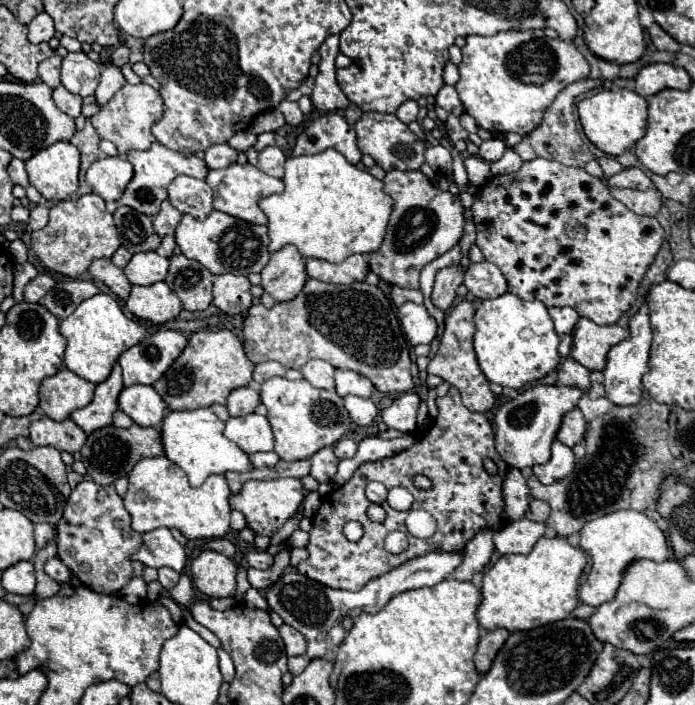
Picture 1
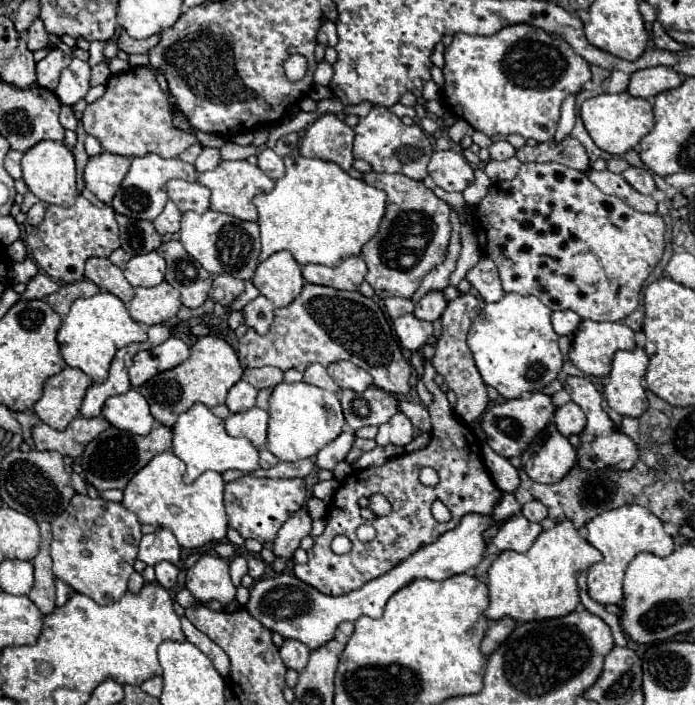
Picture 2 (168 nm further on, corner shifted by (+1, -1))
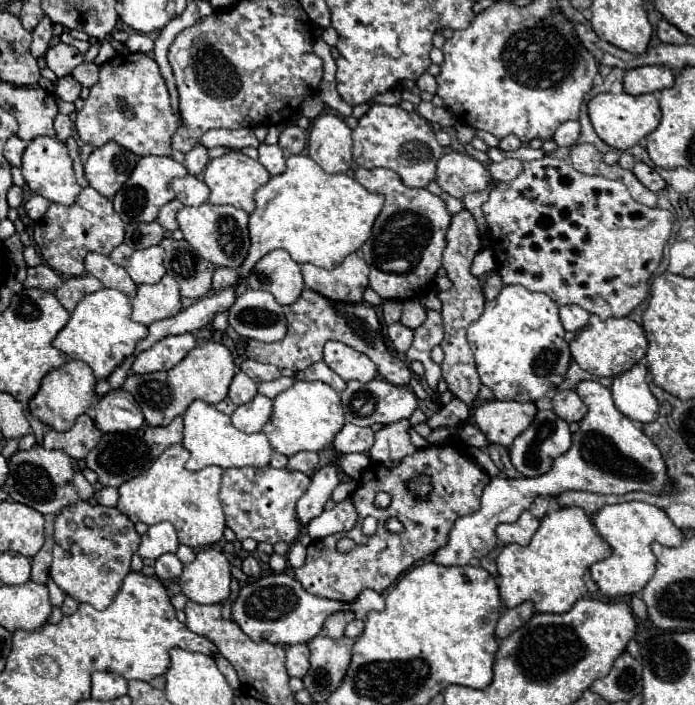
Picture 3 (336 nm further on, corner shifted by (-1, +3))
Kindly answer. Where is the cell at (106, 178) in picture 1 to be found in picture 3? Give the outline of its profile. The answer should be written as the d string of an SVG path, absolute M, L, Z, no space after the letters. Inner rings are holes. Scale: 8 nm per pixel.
M109 141L89 155L85 163L85 177L93 189L111 199L129 179L135 163L137 155Z

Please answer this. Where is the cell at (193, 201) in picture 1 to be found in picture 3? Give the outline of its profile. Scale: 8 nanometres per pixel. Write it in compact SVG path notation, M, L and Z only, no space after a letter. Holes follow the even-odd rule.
M187 175L183 179L173 179L171 187L173 187L177 199L189 207L203 205L209 199L209 187L205 185L203 179L195 177L195 175Z

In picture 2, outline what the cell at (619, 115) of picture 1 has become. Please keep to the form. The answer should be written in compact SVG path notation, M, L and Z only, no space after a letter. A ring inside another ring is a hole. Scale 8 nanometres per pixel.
M627 91L611 95L603 93L581 105L581 119L595 145L611 155L625 155L653 129L653 107L647 99L631 97Z

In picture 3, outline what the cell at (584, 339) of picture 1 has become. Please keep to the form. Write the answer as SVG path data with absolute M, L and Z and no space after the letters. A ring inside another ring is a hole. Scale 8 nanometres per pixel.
M591 315L589 323L581 331L577 331L577 337L569 345L575 363L597 377L613 377L623 373L625 369L641 361L647 351L645 331L629 317L611 317L607 321L601 321L597 315Z

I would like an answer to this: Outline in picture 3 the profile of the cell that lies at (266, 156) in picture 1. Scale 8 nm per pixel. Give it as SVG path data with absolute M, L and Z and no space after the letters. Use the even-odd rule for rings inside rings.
M259 145L259 163L271 173L271 175L281 175L285 171L285 157L279 145Z

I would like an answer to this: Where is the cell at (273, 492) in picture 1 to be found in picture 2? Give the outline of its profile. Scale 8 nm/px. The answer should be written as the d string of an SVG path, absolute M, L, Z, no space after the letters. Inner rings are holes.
M243 475L231 483L225 483L225 511L229 527L237 529L243 539L257 539L261 543L273 543L281 525L307 503L307 489L303 479L267 479Z

